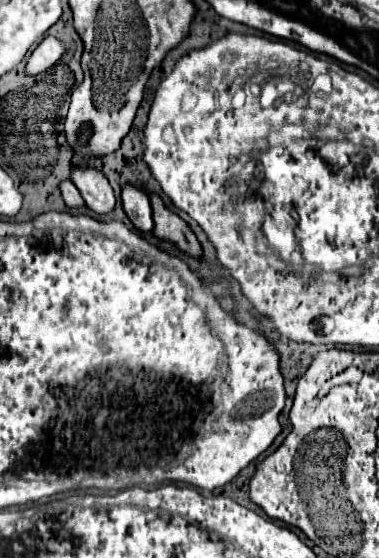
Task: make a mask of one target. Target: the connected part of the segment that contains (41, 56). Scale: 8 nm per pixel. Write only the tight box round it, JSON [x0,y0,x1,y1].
[27,36,65,74]

